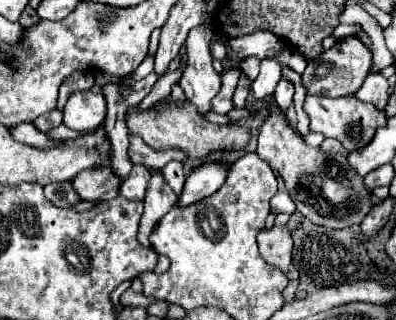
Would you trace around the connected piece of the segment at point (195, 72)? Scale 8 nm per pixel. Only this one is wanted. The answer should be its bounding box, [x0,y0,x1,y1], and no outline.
[179,26,221,114]

